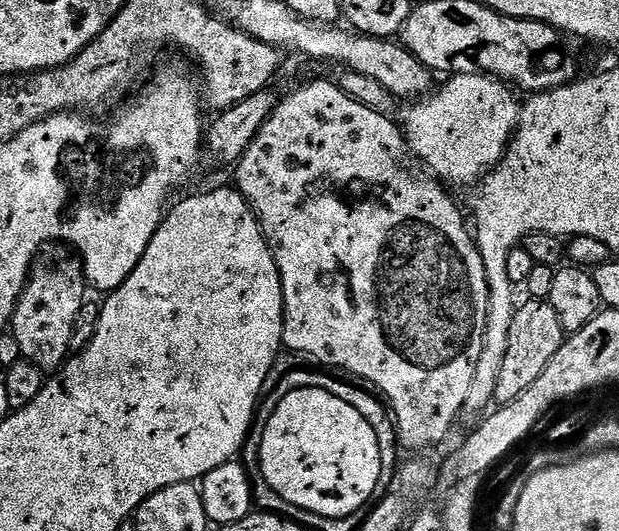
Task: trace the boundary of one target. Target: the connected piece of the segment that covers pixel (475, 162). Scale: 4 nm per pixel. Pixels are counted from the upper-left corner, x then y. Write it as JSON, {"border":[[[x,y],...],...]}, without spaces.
{"border":[[[460,73],[444,81],[440,89],[438,86],[426,99],[416,100],[411,103],[416,105],[404,111],[403,136],[408,150],[416,158],[419,156],[440,182],[475,187],[507,153],[519,126],[521,105],[515,102],[516,94],[497,77]]]}

